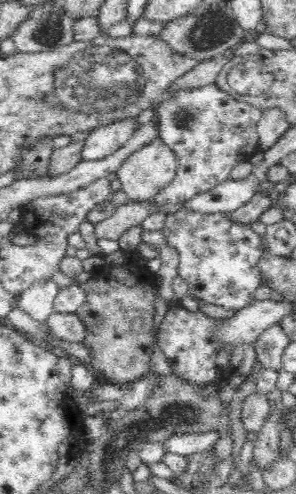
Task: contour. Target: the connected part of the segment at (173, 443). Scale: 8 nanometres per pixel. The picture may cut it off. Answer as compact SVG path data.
M208 429L204 432L187 432L184 434L171 434L170 438L167 438L163 445L166 452L173 452L176 455L188 456L188 454L194 454L194 451L200 449L207 449L215 444L220 438L221 433L218 429Z

